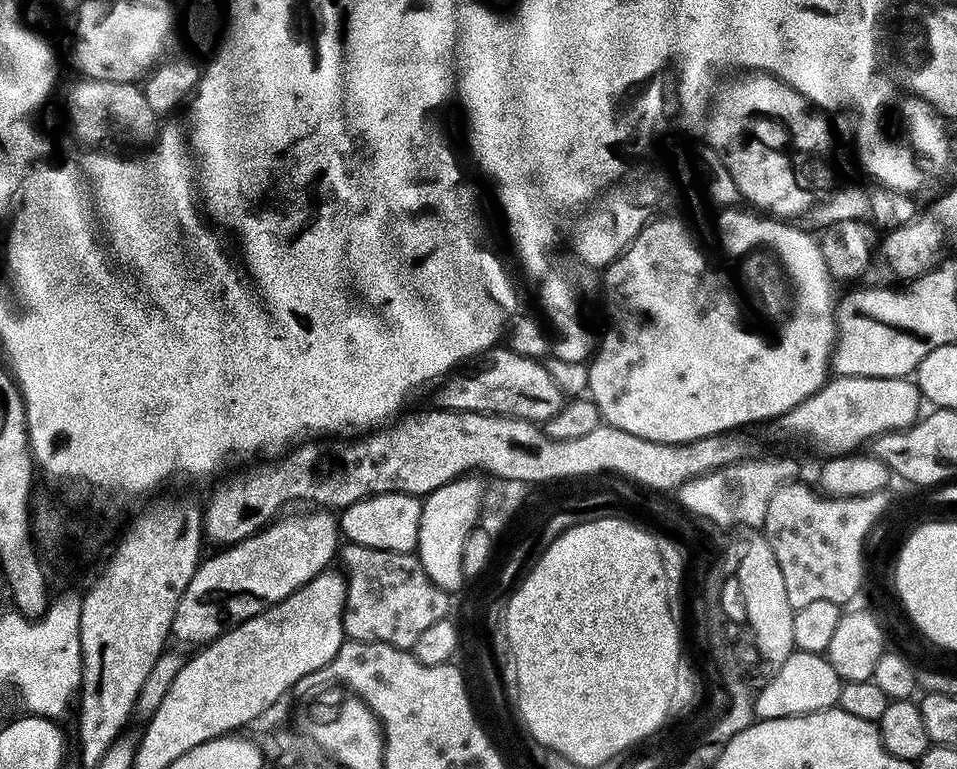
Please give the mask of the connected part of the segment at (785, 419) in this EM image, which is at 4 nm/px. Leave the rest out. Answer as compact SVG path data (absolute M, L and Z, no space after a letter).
M834 376L820 387L810 398L804 399L777 417L776 426L786 436L810 440L823 455L849 455L860 444L869 443L887 432L904 431L919 419L918 406L922 404L920 390L915 381L907 377L898 379L858 378L857 376Z

